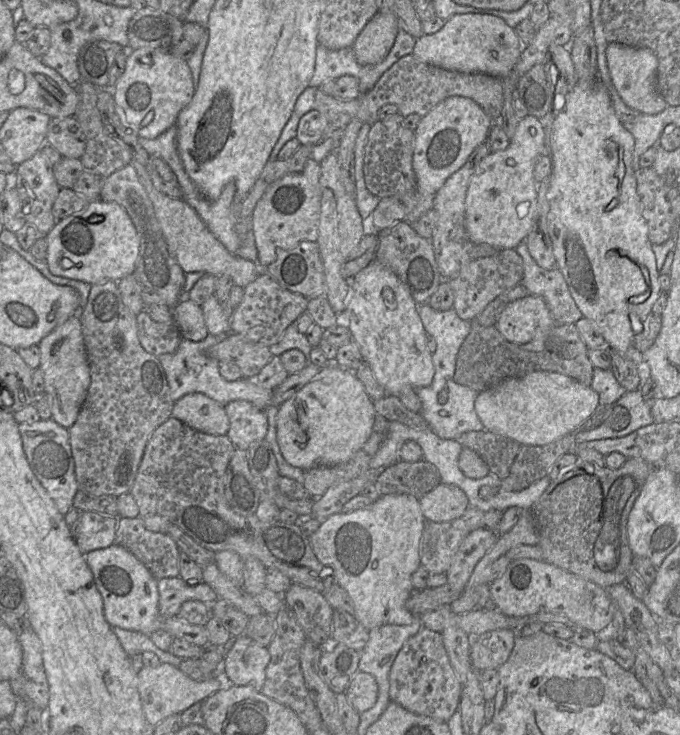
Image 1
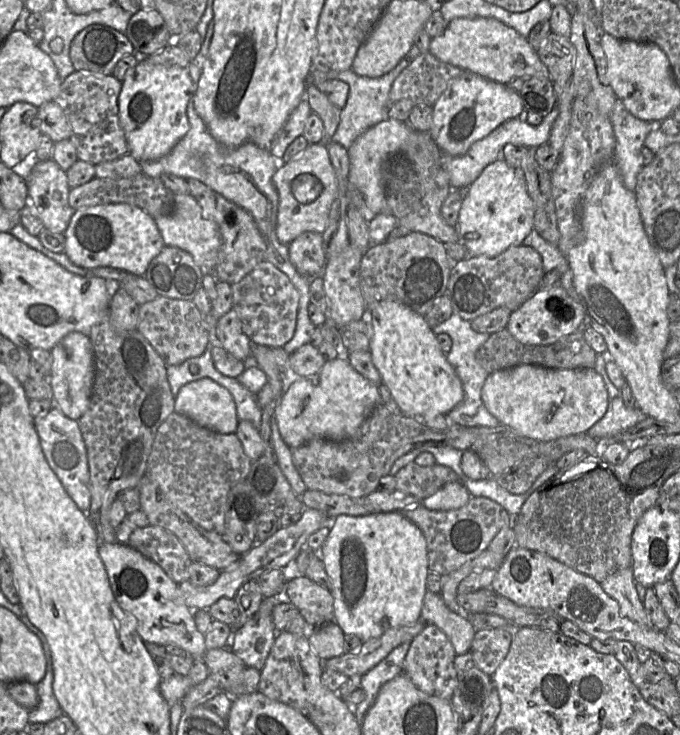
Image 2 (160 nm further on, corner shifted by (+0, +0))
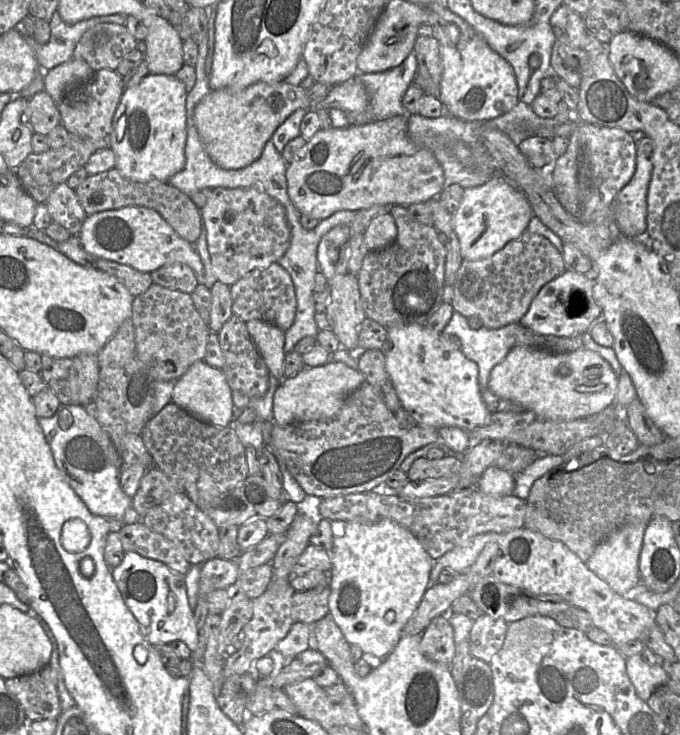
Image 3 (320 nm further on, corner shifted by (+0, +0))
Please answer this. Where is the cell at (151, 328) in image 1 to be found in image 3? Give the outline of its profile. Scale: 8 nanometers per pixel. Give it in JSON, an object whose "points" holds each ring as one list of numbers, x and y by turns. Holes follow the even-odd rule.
{"points":[[152,283,147,291,134,297,131,319,135,327,135,356,145,364,154,381,178,379,194,362,204,360,211,331,194,307,190,294]]}

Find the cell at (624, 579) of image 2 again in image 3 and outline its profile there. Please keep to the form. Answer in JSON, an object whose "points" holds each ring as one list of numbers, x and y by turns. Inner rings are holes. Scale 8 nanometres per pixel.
{"points":[[627,524,619,528,597,546,585,563,589,570,605,581,618,595,623,596,639,583,639,558,646,526,645,524]]}

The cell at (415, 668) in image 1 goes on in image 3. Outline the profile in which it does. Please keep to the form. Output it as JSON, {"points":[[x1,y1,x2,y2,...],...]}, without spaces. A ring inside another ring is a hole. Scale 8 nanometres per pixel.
{"points":[[448,615,435,618,421,634,420,650,423,655,433,661,450,666,456,649,453,628]]}

